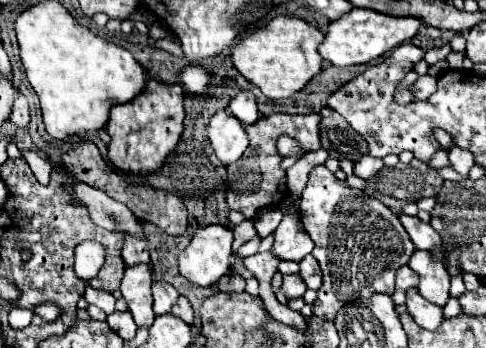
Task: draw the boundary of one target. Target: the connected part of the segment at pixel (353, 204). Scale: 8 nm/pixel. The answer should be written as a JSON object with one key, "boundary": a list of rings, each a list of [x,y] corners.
{"boundary":[[[324,164],[310,170],[298,208],[304,230],[316,244],[312,256],[320,262],[324,276],[318,300],[314,302],[316,316],[334,320],[336,312],[348,302],[370,298],[374,292],[394,292],[394,274],[400,266],[408,264],[414,252],[414,244],[396,214],[382,202],[376,202],[376,198],[348,188]]]}

